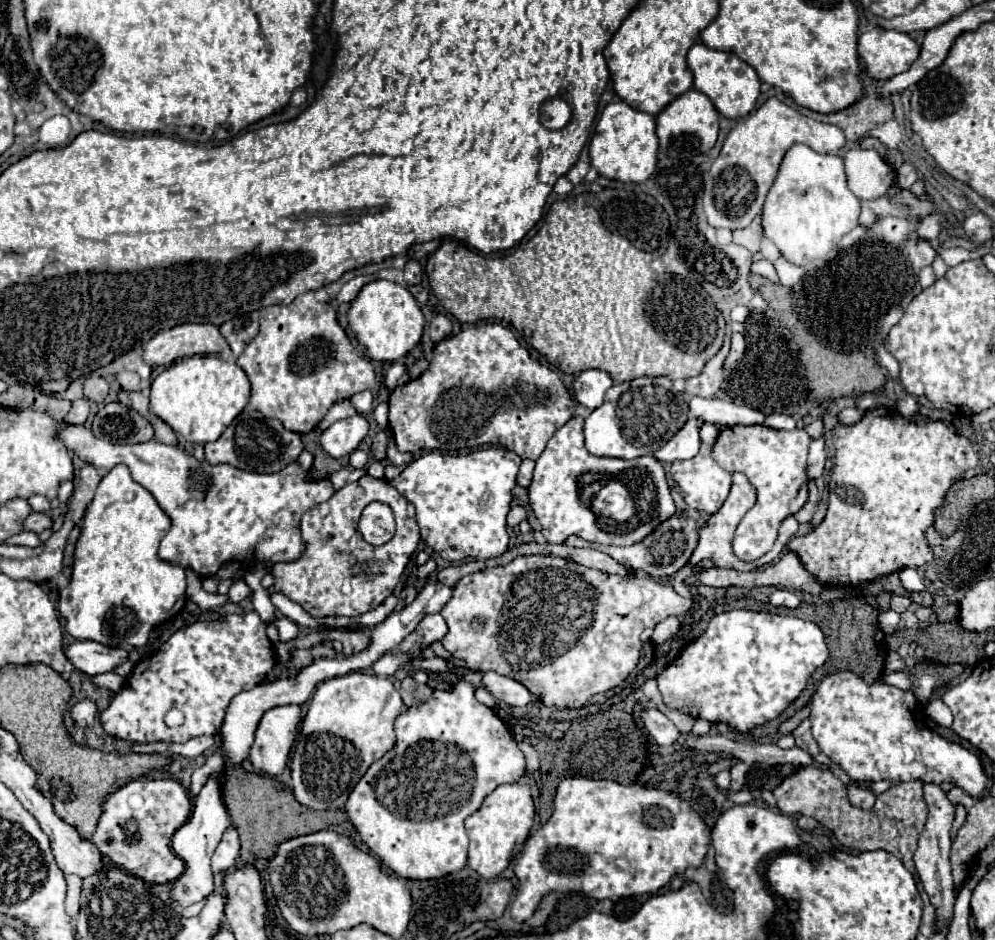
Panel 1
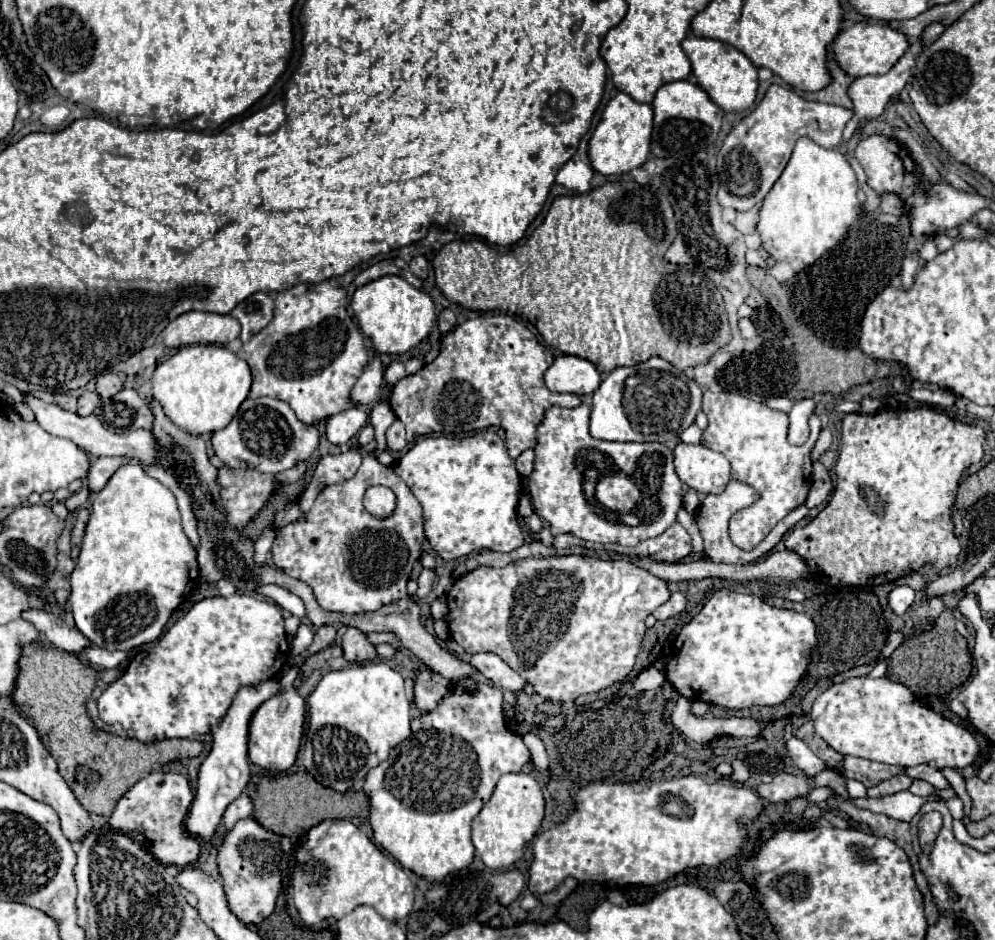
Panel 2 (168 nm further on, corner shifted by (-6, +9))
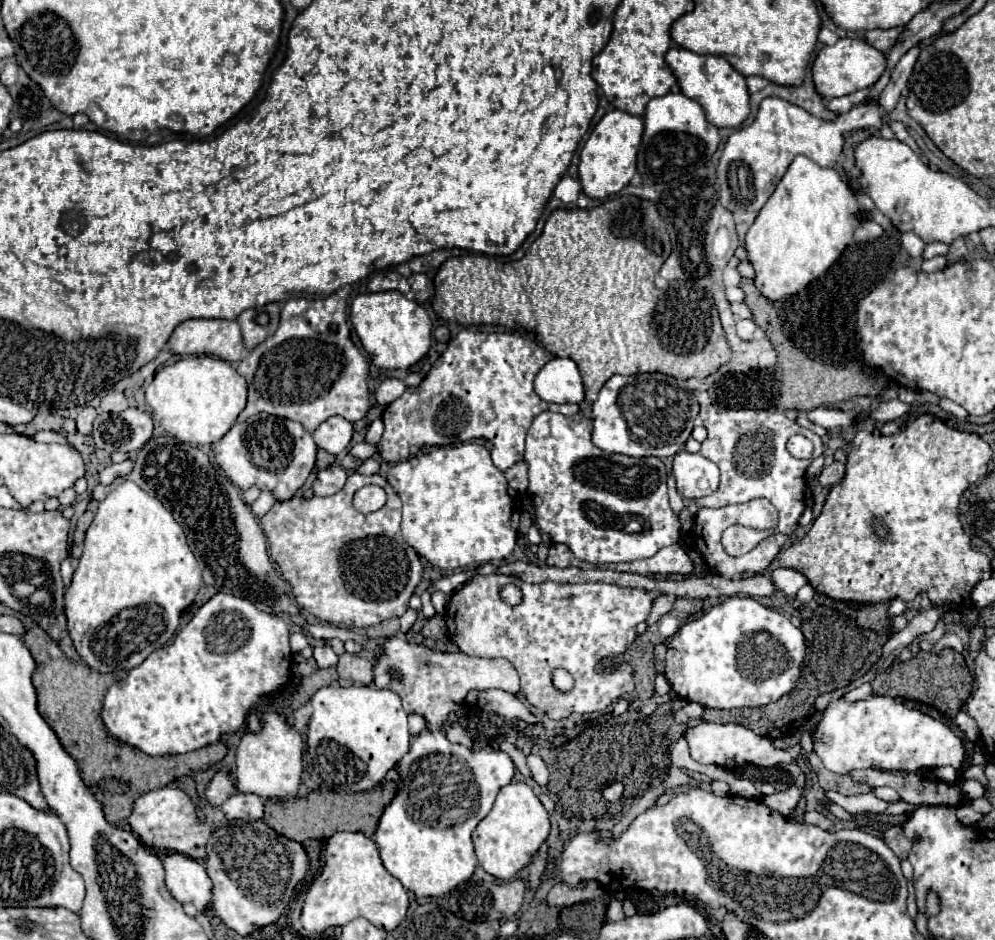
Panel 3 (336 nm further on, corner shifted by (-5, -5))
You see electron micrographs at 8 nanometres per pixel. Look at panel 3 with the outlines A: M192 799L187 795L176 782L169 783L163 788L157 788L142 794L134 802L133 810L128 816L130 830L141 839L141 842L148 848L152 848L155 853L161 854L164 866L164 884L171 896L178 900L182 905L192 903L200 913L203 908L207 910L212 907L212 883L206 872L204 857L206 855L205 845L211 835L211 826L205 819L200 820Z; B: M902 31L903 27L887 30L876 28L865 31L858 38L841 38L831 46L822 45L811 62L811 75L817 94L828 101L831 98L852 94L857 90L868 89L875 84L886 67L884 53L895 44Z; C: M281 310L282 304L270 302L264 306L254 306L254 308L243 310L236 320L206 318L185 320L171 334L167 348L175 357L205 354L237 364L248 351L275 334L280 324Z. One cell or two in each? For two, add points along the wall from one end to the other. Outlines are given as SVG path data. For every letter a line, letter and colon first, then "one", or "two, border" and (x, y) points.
A: two, border (161, 854), (167, 851), (178, 851), (202, 862)
B: two, border (860, 37), (876, 49), (884, 52)
C: two, border (236, 319), (244, 348), (247, 351)

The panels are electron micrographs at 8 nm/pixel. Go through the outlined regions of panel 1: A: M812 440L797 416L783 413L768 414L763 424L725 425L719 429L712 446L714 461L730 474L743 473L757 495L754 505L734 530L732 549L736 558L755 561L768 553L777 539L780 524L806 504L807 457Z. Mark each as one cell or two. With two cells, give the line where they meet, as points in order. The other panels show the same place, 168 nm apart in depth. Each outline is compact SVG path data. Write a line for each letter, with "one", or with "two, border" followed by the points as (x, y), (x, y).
A: two, border (762, 424), (773, 428), (785, 429), (791, 429), (800, 424)

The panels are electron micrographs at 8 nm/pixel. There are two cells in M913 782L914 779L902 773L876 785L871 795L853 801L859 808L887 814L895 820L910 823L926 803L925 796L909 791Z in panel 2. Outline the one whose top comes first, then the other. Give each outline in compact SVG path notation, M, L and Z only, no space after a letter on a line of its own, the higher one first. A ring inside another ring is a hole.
M902 773L899 774L899 776L894 776L891 780L881 782L880 785L876 785L871 795L873 797L881 797L909 791L913 782L915 782L914 779L909 778L907 775Z
M904 791L881 797L868 795L863 799L853 799L853 801L859 808L875 811L879 814L887 814L895 820L910 823L926 803L925 798L925 796L915 795L911 791Z

